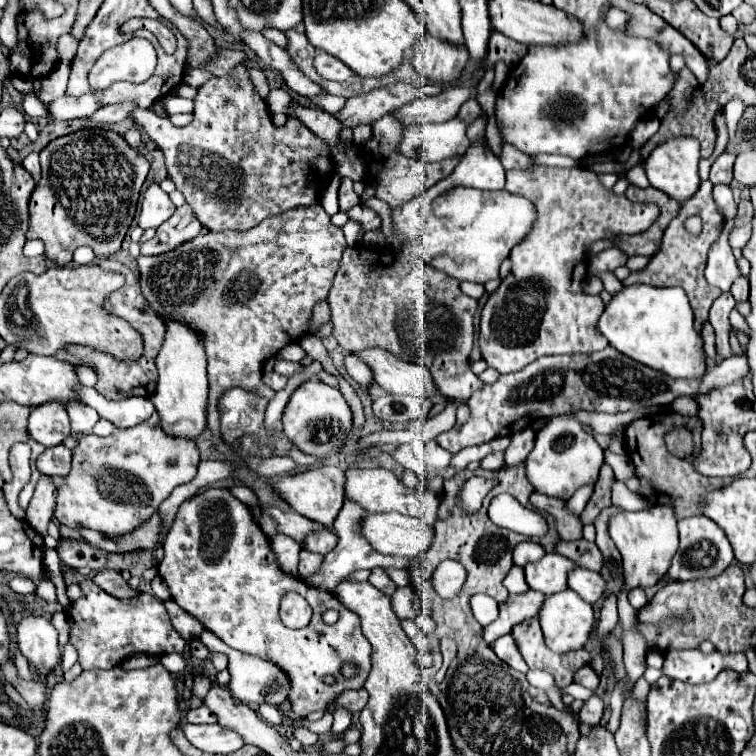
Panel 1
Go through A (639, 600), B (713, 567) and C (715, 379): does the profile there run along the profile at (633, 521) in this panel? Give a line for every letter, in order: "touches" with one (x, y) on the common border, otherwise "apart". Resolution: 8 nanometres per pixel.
A: touches (635, 587)
B: touches (677, 547)
C: apart

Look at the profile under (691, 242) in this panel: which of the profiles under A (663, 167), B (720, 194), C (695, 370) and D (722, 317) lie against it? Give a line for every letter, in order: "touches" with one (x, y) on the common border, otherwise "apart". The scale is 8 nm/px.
A: touches (693, 193)
B: touches (715, 204)
C: touches (672, 286)
D: touches (711, 305)

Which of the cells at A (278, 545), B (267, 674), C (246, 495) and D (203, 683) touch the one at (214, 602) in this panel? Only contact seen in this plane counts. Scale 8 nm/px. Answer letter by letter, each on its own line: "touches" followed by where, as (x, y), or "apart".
A: touches (278, 562)
B: touches (255, 656)
C: touches (238, 498)
D: apart

